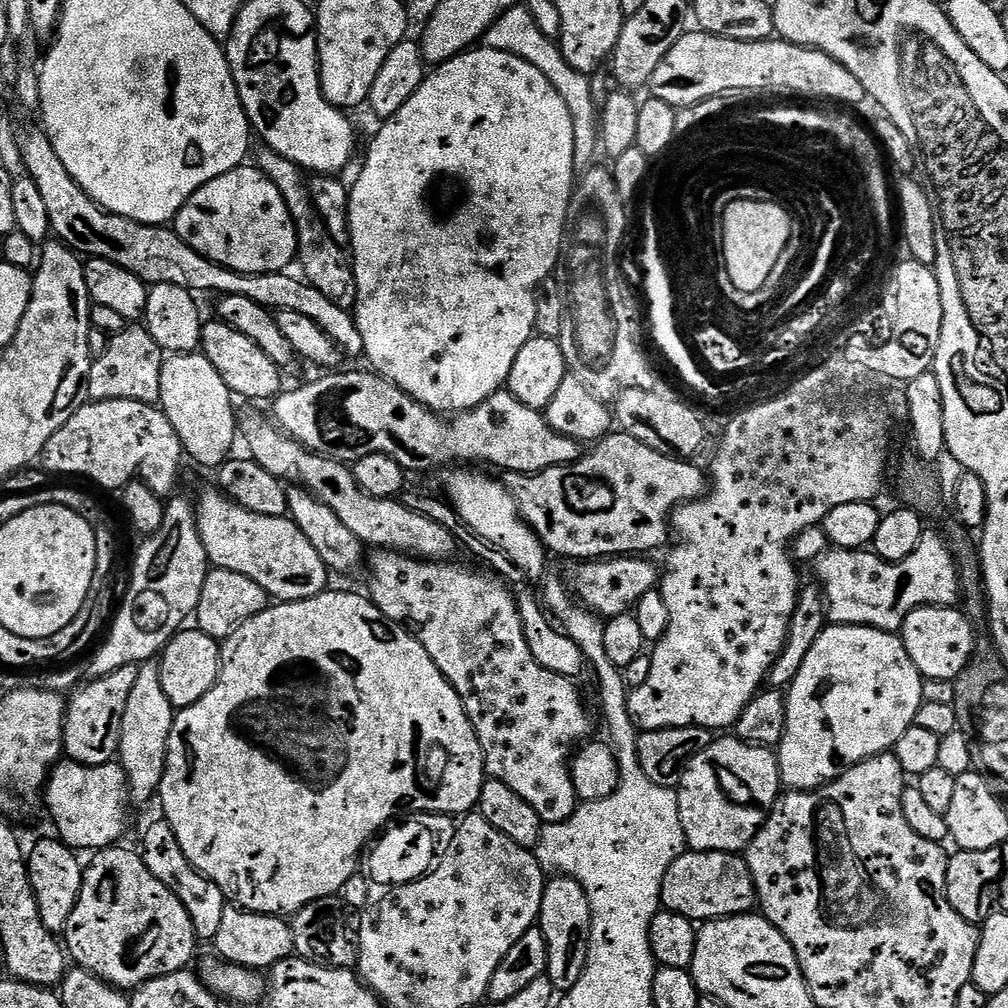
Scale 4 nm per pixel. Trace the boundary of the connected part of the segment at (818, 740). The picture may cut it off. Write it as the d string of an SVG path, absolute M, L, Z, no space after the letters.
M832 624L825 626L818 634L814 646L810 646L810 654L806 654L806 662L802 662L802 670L794 678L794 682L787 689L786 699L786 730L778 745L778 759L780 762L780 782L785 789L798 792L812 792L816 788L821 788L831 780L838 779L845 768L850 768L854 764L861 764L863 760L868 760L872 756L880 756L883 752L892 752L896 747L898 738L906 734L906 730L913 727L916 722L916 715L920 705L924 703L924 682L918 666L910 658L906 650L903 639L895 632L883 632L877 628L867 628L861 624Z

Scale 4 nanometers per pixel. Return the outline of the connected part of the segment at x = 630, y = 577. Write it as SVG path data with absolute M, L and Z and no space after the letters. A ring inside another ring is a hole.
M639 555L605 558L595 562L584 562L579 565L576 577L570 583L575 599L589 612L601 618L627 616L640 603L643 596L653 591L658 584L658 568L651 564L651 559Z

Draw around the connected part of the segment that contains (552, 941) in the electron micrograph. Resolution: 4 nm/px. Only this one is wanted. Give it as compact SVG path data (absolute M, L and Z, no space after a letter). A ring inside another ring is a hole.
M557 875L549 879L544 886L538 927L542 930L548 947L546 974L561 993L569 992L574 986L578 986L578 980L586 970L591 925L590 902L583 886L568 876Z

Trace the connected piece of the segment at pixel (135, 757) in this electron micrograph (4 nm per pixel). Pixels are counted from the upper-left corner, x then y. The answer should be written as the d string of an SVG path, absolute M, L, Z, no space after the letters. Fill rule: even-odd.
M145 662L139 665L140 673L134 681L129 700L126 701L126 715L122 717L122 738L118 763L128 775L128 791L131 799L144 804L160 791L164 777L168 739L172 724L176 720L177 709L173 708L170 698L162 690L160 665L156 662Z

